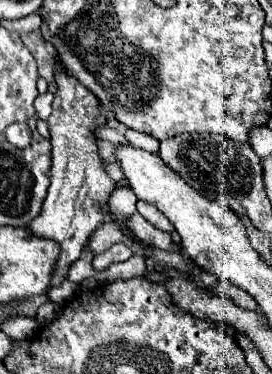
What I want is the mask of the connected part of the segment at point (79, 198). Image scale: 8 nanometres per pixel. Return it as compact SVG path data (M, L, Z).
M55 60L55 82L59 90L53 100L53 114L47 120L53 146L51 186L47 190L47 198L39 216L33 218L33 222L27 226L31 234L37 234L39 238L49 238L61 248L49 288L61 286L69 266L81 256L93 230L105 222L109 196L117 188L117 182L105 172L97 148L95 132L97 128L107 126L107 116L101 108L99 98L75 76L67 74L59 60Z

